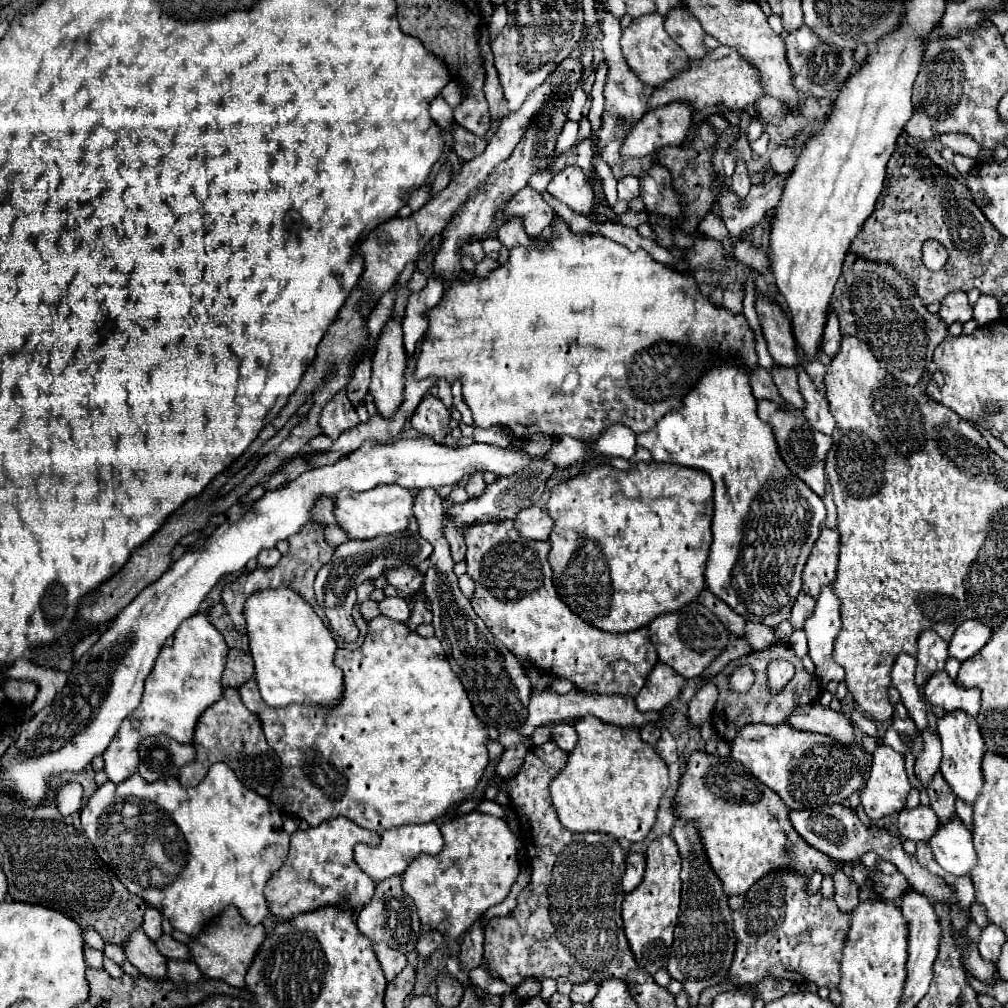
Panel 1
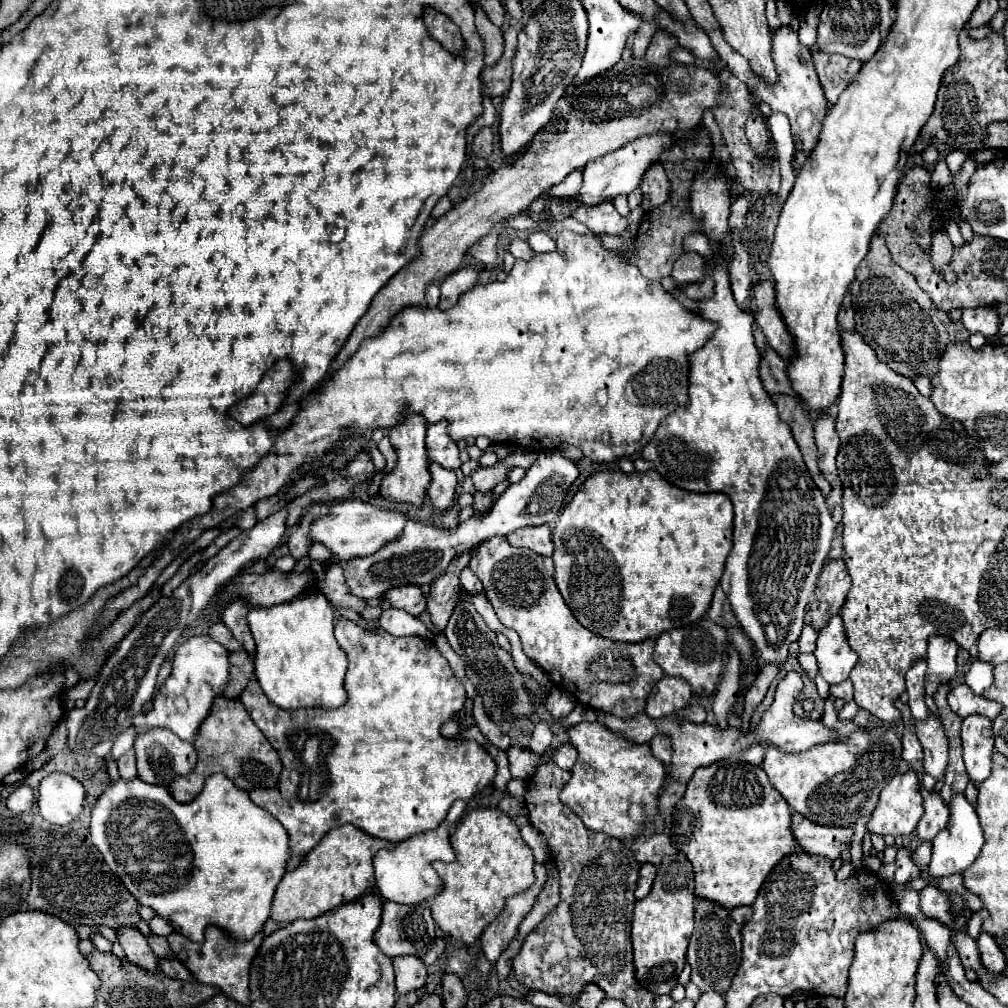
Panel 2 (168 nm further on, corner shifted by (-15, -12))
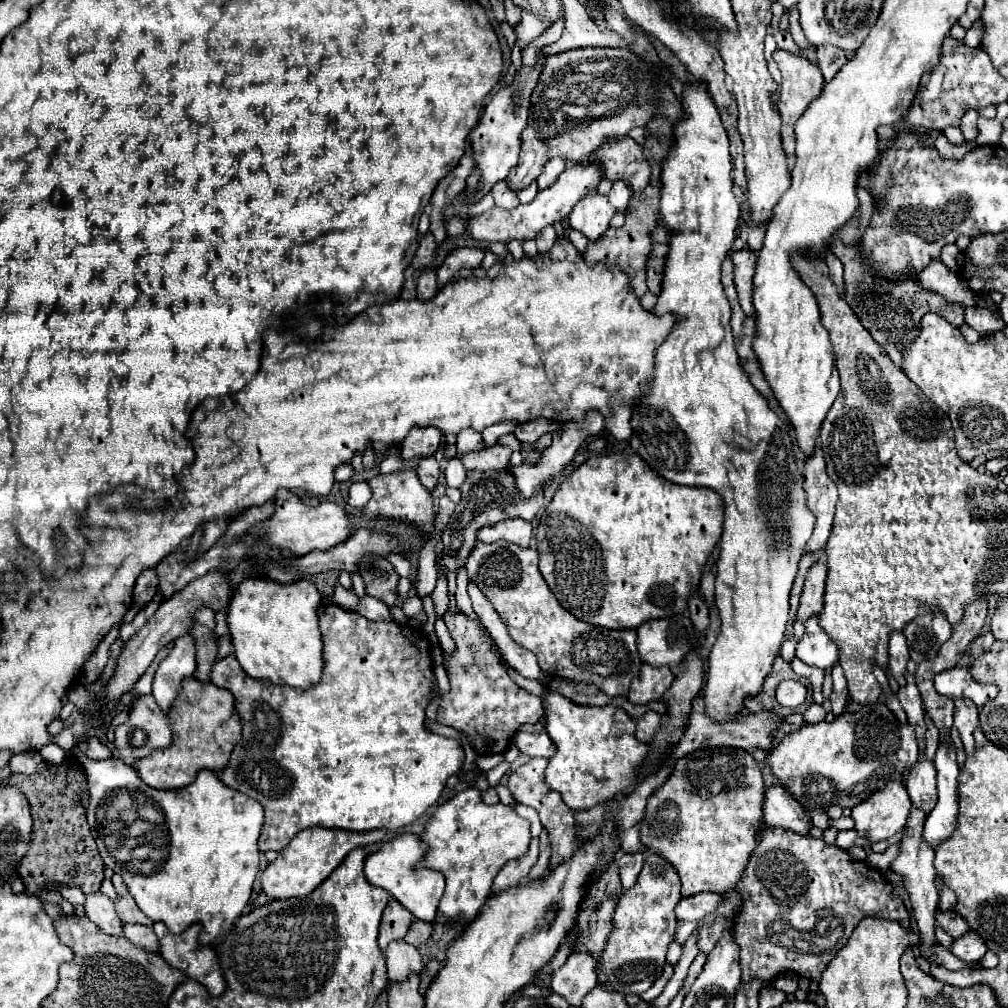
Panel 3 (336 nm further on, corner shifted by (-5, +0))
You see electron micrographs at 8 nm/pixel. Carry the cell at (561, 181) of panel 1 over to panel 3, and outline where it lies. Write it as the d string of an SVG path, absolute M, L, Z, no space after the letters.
M594 191L576 203L574 211L568 215L568 221L572 229L584 233L590 241L594 241L608 229L612 215L616 215L616 207L610 207L606 195Z

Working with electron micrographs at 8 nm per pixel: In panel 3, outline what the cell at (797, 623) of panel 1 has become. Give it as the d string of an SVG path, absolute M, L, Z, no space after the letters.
M790 637L790 639L784 639L784 643L782 643L782 649L780 649L780 657L784 659L784 661L792 661L794 659L794 651L796 651L796 645L798 645L798 641L794 639L794 637Z

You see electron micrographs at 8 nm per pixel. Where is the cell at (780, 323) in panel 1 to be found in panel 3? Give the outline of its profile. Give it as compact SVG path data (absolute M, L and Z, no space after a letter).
M748 249L732 251L734 261L734 283L740 299L740 307L746 315L754 317L754 305L752 305L752 277L756 269L756 255Z

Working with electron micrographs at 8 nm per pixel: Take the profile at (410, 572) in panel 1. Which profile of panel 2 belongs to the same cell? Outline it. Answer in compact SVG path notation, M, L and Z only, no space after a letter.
M412 585L392 587L390 591L384 593L384 599L388 599L392 607L404 609L414 617L418 617L426 609L426 597L422 595L420 587L412 587Z

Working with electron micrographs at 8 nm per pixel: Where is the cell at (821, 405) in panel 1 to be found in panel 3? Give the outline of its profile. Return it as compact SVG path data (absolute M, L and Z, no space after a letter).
M820 443L814 447L814 453L806 459L804 489L808 495L808 507L816 515L816 529L814 529L812 539L806 545L806 553L810 553L826 545L830 529L832 529L834 507L838 501L834 481L826 475L826 461L824 461Z

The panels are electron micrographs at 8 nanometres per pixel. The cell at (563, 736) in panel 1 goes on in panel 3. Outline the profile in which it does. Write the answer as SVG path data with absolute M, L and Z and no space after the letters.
M516 733L514 743L528 757L554 757L554 743L546 733Z

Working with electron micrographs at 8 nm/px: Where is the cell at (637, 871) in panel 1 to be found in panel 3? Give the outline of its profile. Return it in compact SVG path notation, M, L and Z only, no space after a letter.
M620 853L616 855L616 863L620 867L620 879L622 879L622 887L630 889L634 887L640 871L642 871L642 863L644 857L642 853Z

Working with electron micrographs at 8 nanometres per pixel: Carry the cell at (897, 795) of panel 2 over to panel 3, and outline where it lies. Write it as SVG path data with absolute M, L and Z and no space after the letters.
M890 781L884 789L874 791L870 799L854 807L850 817L856 823L858 835L868 837L872 843L876 843L896 835L898 831L904 831L910 809L912 801L906 793L904 783Z

